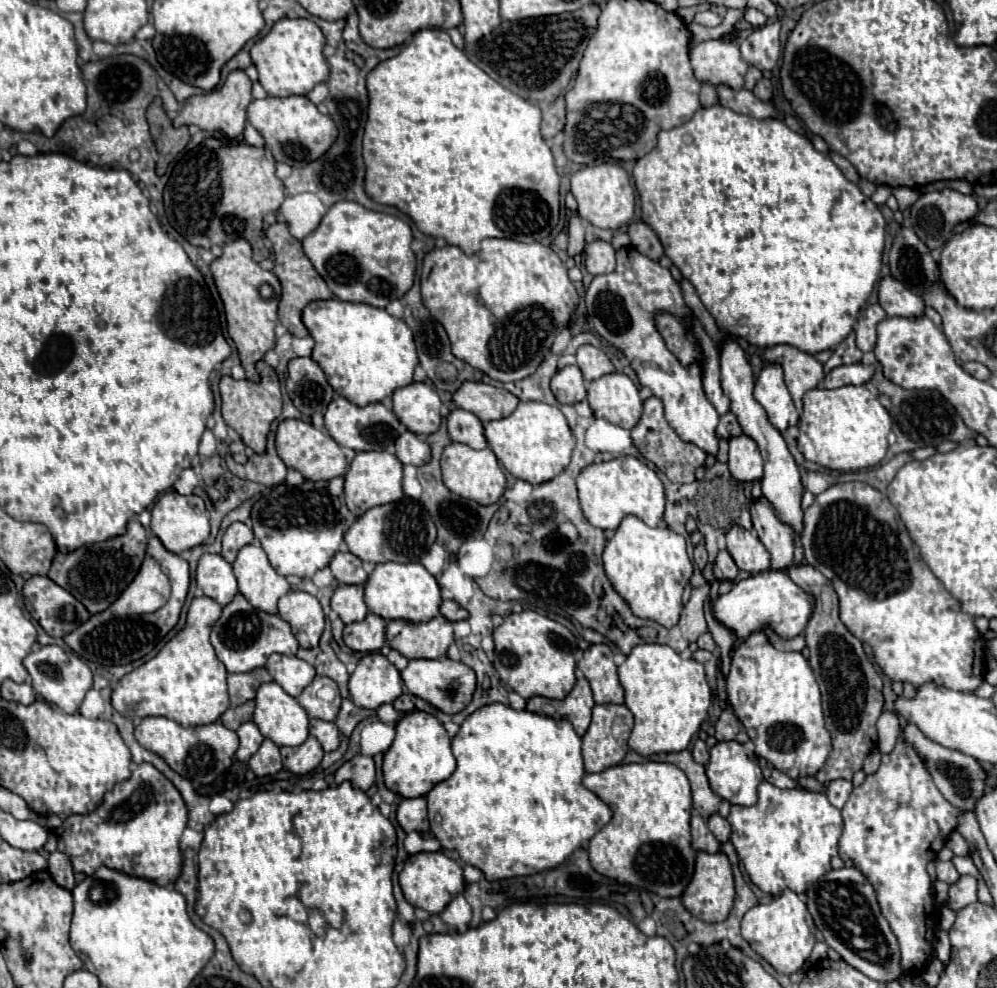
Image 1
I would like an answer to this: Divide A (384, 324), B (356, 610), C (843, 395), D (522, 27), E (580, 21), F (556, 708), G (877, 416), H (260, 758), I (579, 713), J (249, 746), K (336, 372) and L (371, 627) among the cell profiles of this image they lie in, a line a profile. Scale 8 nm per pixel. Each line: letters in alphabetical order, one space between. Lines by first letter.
A K
B
C G
D E
F I
H
J
L

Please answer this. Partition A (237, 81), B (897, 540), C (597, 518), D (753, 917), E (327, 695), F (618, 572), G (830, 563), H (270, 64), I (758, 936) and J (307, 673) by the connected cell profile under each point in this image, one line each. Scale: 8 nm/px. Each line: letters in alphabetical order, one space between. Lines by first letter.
A
B G
C
D I
E
F
H
J

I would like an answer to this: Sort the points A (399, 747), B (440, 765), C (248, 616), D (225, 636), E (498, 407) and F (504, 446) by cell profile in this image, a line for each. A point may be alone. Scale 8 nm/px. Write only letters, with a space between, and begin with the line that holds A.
A B
C D
E
F

